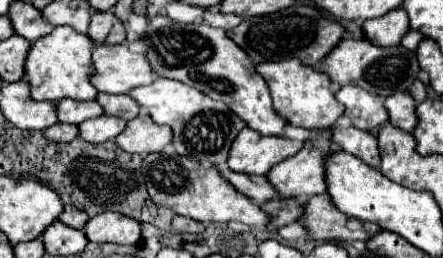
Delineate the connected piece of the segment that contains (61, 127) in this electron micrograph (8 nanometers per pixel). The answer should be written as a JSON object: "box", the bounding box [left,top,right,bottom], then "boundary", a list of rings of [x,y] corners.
{"box":[44,122,78,142],"boundary":[[[56,122],[54,126],[44,130],[44,136],[50,138],[50,140],[56,140],[56,142],[70,142],[70,140],[74,140],[78,136],[78,126]]]}

